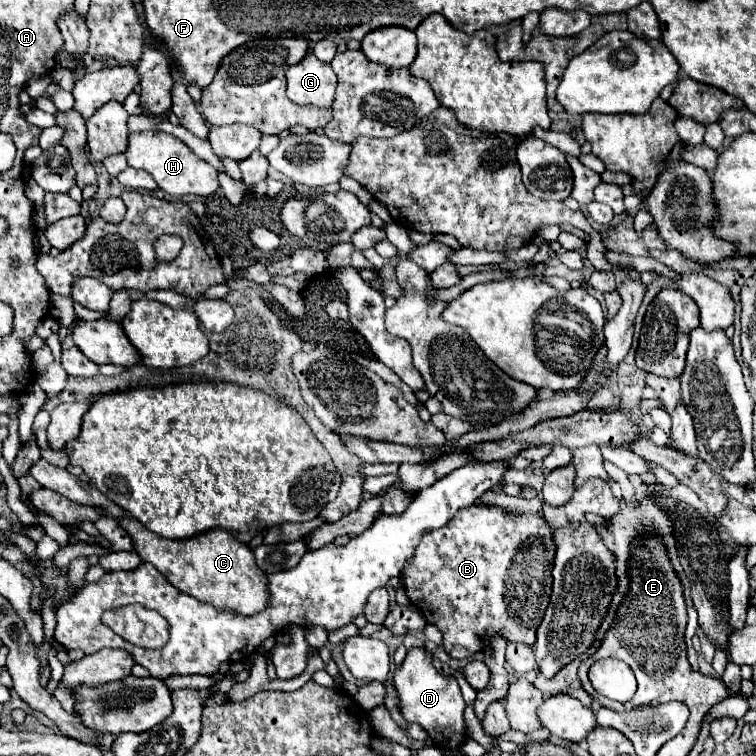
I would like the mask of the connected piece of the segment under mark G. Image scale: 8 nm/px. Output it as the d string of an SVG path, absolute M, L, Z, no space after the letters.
M307 52L299 64L287 68L285 78L287 96L295 104L313 104L319 108L333 104L337 76L331 64L323 64L313 52Z

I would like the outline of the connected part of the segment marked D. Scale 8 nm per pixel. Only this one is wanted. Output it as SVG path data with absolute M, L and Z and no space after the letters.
M411 648L401 664L397 668L395 686L401 700L401 712L405 720L417 722L425 728L425 732L433 738L433 744L439 750L455 750L465 740L465 722L463 722L463 710L465 700L461 696L459 684L453 676L441 676L431 660L431 654L425 648Z

